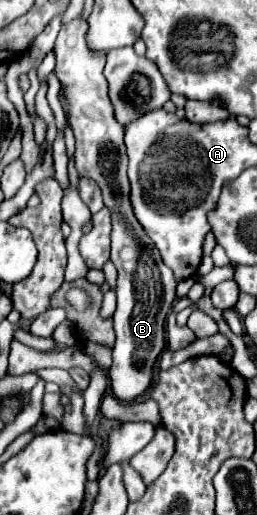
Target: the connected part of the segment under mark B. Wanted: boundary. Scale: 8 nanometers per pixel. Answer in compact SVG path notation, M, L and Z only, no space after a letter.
M81 19L63 25L55 43L55 75L61 83L59 97L67 101L67 123L75 133L75 167L81 177L93 179L101 193L103 203L111 211L111 261L117 267L117 311L115 321L115 345L113 365L109 367L109 379L113 393L121 401L135 401L143 395L153 379L153 369L159 353L165 347L165 319L177 299L177 279L163 263L159 249L137 221L131 207L131 185L127 177L127 151L125 151L125 127L115 119L113 105L107 91L107 79L103 75L105 57L91 53L85 43L87 23Z

